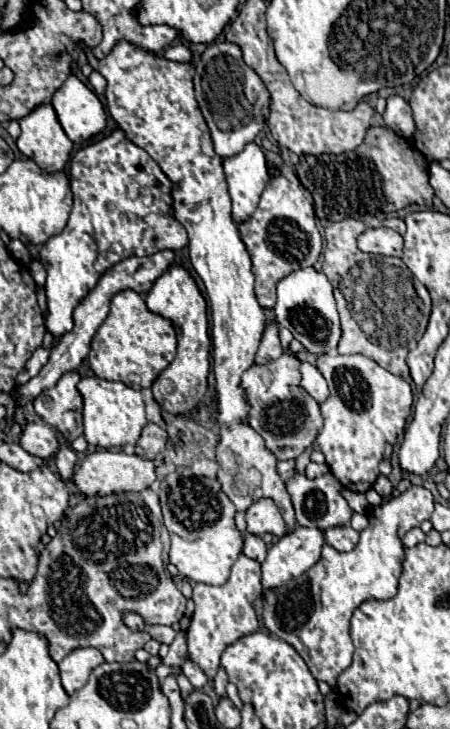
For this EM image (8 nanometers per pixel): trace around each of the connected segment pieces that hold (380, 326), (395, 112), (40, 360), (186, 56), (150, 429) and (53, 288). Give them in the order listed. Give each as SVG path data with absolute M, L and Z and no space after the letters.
M364 215L362 219L342 219L338 223L326 223L324 227L326 251L322 273L334 285L334 299L340 313L342 337L338 343L338 353L366 355L390 373L410 381L406 355L410 351L410 345L416 347L416 343L424 335L430 309L418 297L412 283L412 273L402 259L368 255L358 249L358 233L370 227L390 227L400 235L406 231L404 221L398 217L380 221L372 215Z
M392 95L386 99L384 123L400 137L412 137L416 131L410 103L406 99L402 99L400 95Z
M38 347L38 349L32 353L32 357L28 359L28 363L26 363L24 371L16 377L16 383L26 383L28 379L32 379L32 377L34 377L34 375L44 367L44 365L46 365L48 355L50 355L50 351L48 351L48 349Z
M172 45L164 51L164 57L170 59L170 61L190 61L192 53L186 45Z
M148 423L144 431L140 433L140 439L136 441L134 451L140 451L144 459L158 459L164 451L164 445L168 441L168 435L154 423Z
M122 129L76 151L68 177L74 195L68 225L40 249L40 263L48 273L48 315L44 321L54 337L72 331L74 307L96 287L106 269L130 255L154 255L164 249L178 251L188 245L186 229L174 217L172 181Z

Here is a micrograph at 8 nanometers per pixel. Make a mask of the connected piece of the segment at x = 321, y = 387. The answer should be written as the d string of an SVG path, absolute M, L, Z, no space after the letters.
M302 359L298 361L300 361L300 387L304 387L304 391L308 391L318 403L322 403L328 397L326 379L308 361L302 361Z

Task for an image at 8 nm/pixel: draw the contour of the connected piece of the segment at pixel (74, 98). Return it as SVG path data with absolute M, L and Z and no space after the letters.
M74 75L54 91L52 107L64 133L74 143L82 143L106 127L106 113L100 99Z

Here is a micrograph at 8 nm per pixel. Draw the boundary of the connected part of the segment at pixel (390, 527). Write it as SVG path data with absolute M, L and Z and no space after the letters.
M412 485L408 491L390 497L388 501L384 501L378 507L372 507L368 511L368 527L364 531L360 531L360 541L358 545L344 553L344 551L336 551L330 545L322 547L322 557L320 561L310 567L304 575L296 577L294 581L286 583L284 587L272 589L264 595L264 625L270 629L272 635L284 639L286 643L290 643L300 657L306 661L310 673L318 679L318 681L326 681L330 687L336 685L338 675L352 663L352 653L354 653L354 645L350 639L350 617L354 613L354 609L368 599L392 599L396 595L396 587L398 587L398 577L402 573L402 561L404 561L404 543L400 535L406 535L410 529L420 527L422 521L430 519L434 511L434 497L428 489L424 489L422 485Z

